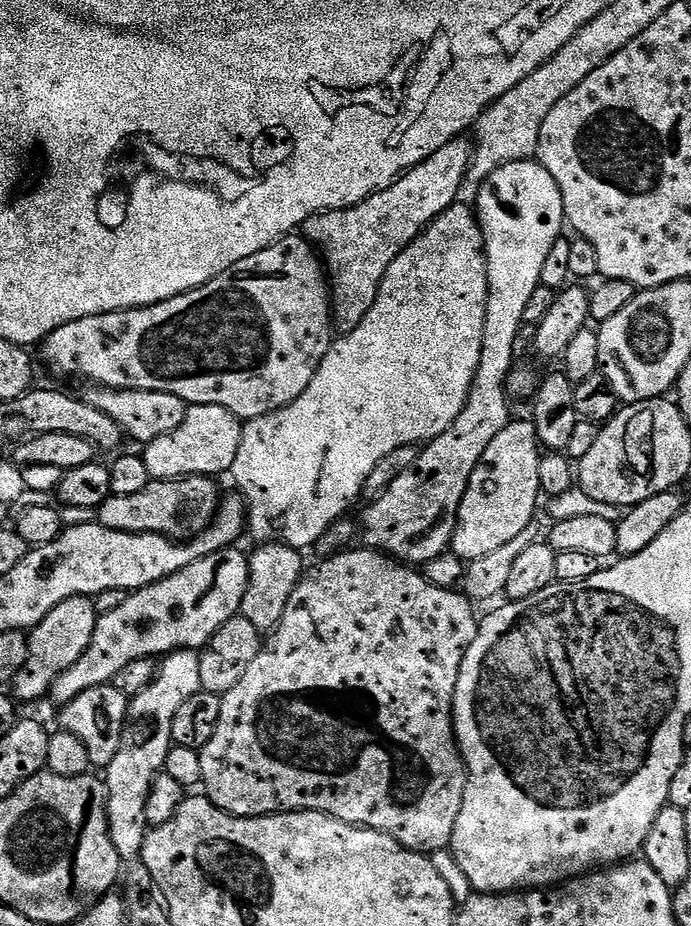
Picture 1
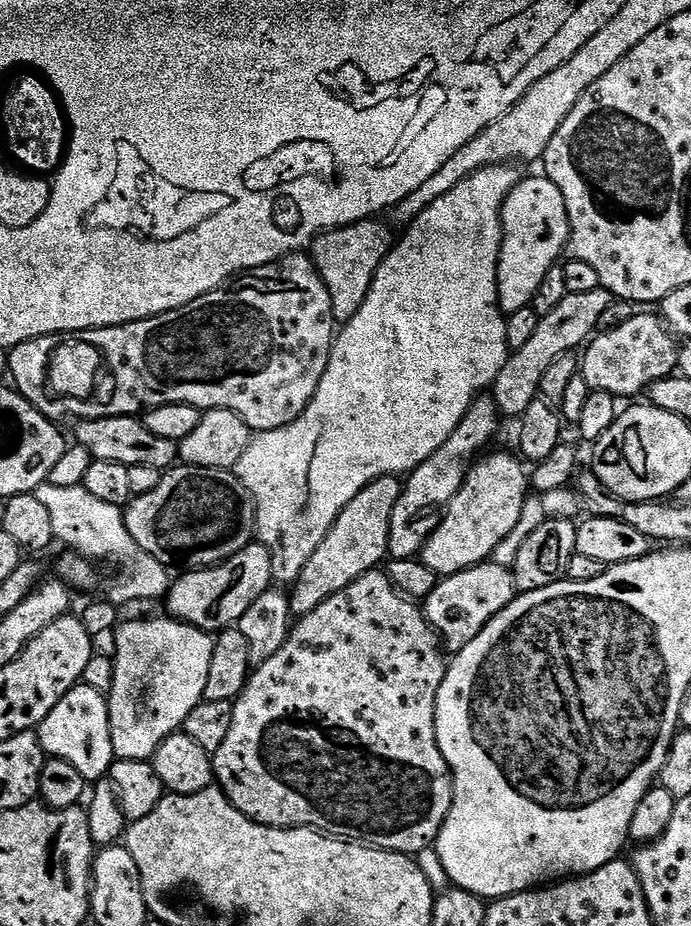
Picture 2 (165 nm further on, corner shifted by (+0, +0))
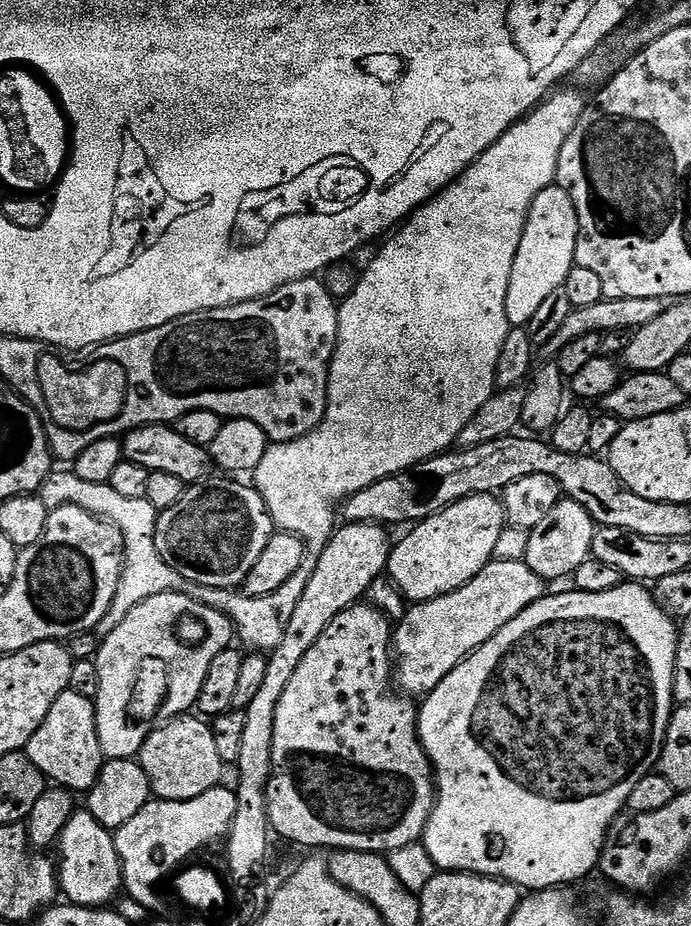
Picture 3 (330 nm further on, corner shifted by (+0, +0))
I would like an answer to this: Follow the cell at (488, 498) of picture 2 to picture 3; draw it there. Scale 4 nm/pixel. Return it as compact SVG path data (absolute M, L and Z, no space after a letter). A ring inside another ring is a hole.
M487 492L470 498L462 498L450 506L446 506L438 514L428 516L415 526L409 527L408 532L400 541L391 545L388 553L387 575L402 590L402 594L409 602L433 600L439 596L450 594L462 586L466 586L482 571L486 565L491 564L495 557L495 546L498 538L502 537L506 521L504 518L504 505L499 495Z

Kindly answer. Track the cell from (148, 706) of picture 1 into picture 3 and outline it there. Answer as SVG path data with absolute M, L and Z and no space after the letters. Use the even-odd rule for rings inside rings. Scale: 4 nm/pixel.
M170 592L162 593L146 598L144 602L139 602L130 610L130 614L122 619L118 625L114 626L114 632L105 640L101 640L100 649L96 651L95 662L98 670L98 694L94 701L96 706L96 729L98 730L98 742L108 760L130 760L139 757L140 748L146 742L146 738L155 728L161 724L166 724L170 720L176 719L177 716L185 715L189 710L195 709L196 699L202 690L202 682L206 682L206 670L210 670L210 662L222 654L234 640L234 625L228 619L228 613L212 610L209 606L204 606L199 602L194 602L193 598L188 598L186 594Z

